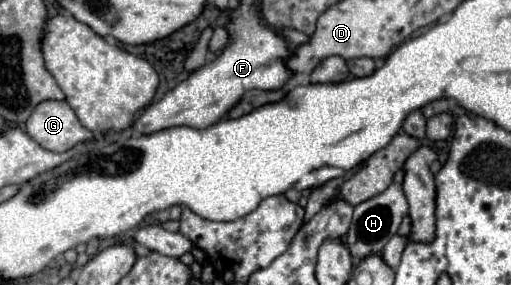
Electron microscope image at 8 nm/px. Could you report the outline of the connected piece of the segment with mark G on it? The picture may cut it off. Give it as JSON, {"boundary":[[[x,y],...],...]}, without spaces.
{"boundary":[[[65,101],[39,103],[27,119],[25,129],[31,139],[49,151],[67,151],[81,141],[93,139],[93,133],[79,123]]]}

